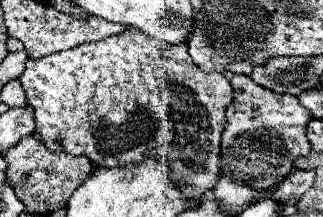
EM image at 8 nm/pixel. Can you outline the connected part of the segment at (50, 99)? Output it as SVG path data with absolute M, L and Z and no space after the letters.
M127 28L123 34L99 42L55 52L41 60L27 60L19 82L35 112L35 130L43 136L49 152L87 156L99 168L141 164L145 158L161 154L155 158L169 168L171 182L185 198L193 194L193 200L195 196L203 200L215 188L221 176L221 132L227 126L225 110L233 102L233 88L223 74L203 74L193 64L187 44L167 46Z

